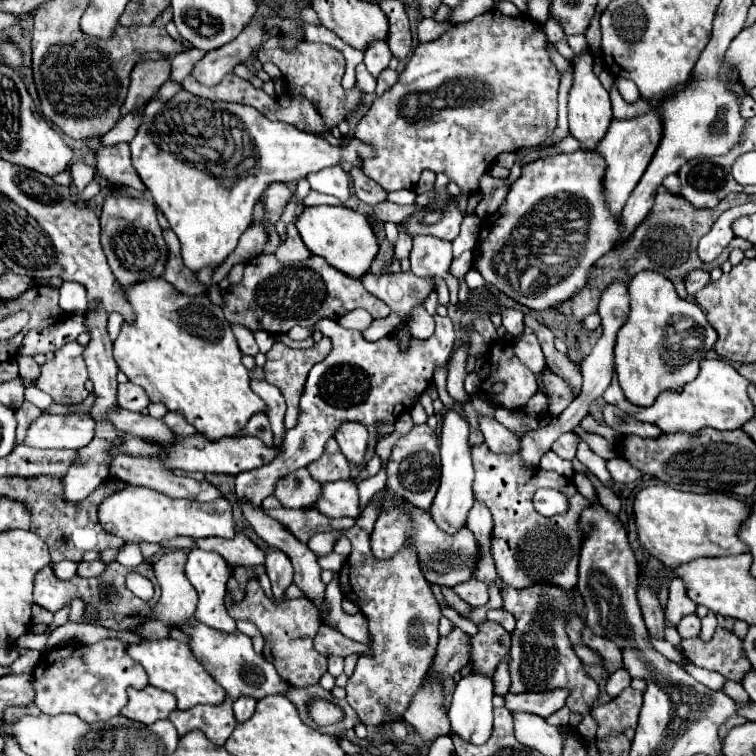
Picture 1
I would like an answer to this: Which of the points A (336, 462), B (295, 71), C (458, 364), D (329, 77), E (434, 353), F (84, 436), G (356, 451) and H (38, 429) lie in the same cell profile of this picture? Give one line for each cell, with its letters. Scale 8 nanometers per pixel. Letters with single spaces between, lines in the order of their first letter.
A
B D
C
E
F H
G

